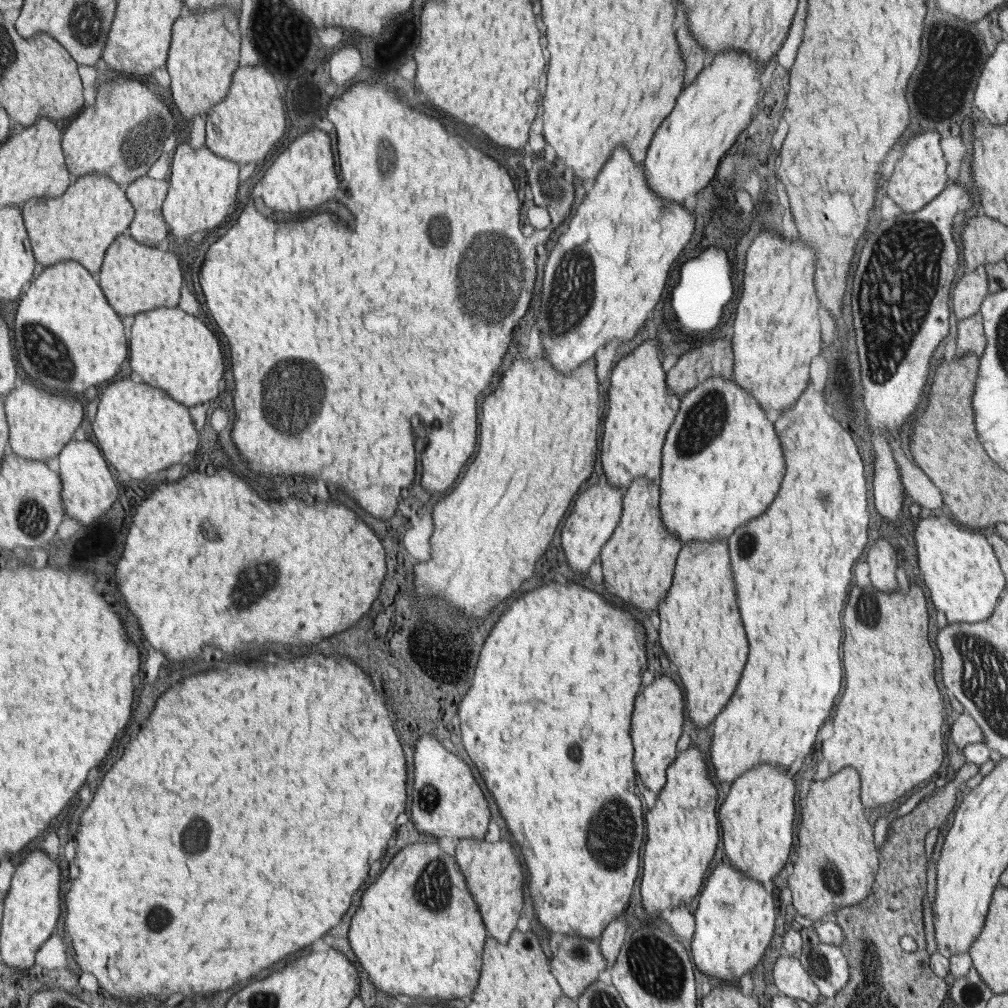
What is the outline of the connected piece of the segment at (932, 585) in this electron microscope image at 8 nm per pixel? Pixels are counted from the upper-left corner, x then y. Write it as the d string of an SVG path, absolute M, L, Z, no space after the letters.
M934 515L922 519L914 531L921 576L934 606L946 615L947 624L984 622L990 618L1007 583L985 536L956 524L942 524Z

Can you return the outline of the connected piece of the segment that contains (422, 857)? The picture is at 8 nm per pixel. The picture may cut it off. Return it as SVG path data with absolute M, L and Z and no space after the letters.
M416 842L404 846L388 864L388 868L384 868L384 872L380 874L380 878L368 886L368 890L362 896L360 902L360 916L358 910L352 916L350 923L349 938L350 946L356 955L356 960L360 962L362 968L369 974L369 979L374 984L378 992L383 992L390 997L399 997L401 999L418 998L418 1000L427 1000L427 1002L446 1002L453 998L462 998L466 994L472 994L479 986L479 978L482 976L482 948L484 948L486 939L486 929L484 928L483 916L480 913L479 906L474 896L470 893L466 885L466 879L463 871L460 870L456 857L447 854L435 842Z

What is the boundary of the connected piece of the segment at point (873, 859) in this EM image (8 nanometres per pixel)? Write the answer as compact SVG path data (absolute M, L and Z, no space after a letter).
M848 766L826 780L813 781L810 785L798 832L798 860L792 866L794 874L789 876L787 887L792 891L792 906L803 918L820 923L824 916L832 916L843 907L854 907L872 893L879 871L879 850L874 844L874 830L867 815L861 802L861 780L856 768Z

